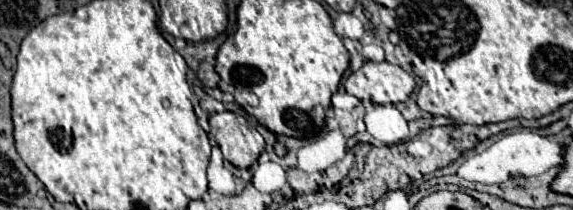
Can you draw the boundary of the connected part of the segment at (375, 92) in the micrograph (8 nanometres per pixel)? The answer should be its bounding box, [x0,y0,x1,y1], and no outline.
[345,61,413,105]

